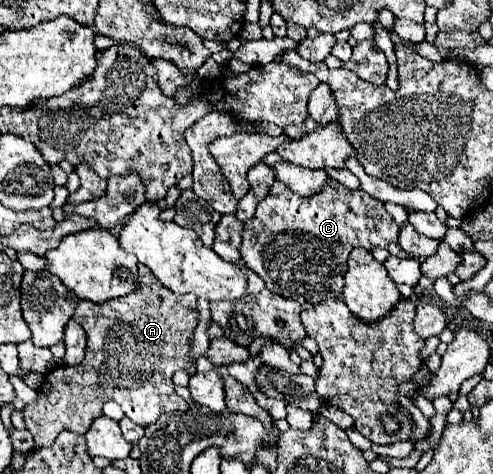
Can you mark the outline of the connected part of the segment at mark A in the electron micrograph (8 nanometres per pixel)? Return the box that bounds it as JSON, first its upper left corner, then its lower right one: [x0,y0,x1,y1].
[25,265,199,447]

